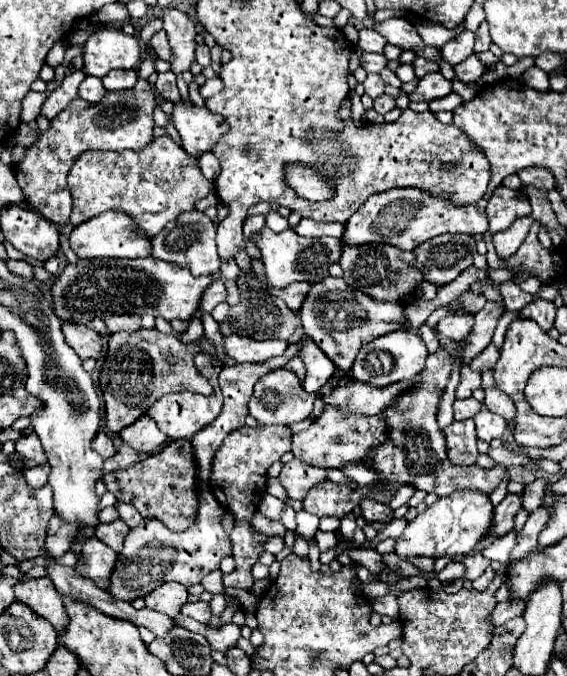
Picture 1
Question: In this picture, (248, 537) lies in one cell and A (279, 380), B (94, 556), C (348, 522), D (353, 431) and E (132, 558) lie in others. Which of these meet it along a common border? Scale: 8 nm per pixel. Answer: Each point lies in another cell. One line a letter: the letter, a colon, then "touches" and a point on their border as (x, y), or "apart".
A: touches (273, 424)
B: apart
C: apart
D: touches (290, 443)
E: touches (215, 498)

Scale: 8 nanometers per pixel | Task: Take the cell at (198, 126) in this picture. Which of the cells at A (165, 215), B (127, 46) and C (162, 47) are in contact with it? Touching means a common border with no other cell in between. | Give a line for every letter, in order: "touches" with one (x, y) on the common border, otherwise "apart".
A: touches (188, 153)
B: apart
C: apart

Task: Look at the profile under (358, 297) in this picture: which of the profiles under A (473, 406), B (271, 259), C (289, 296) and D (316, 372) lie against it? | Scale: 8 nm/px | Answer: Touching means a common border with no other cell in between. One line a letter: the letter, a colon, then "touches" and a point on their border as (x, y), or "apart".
A: apart
B: touches (320, 279)
C: touches (305, 298)
D: touches (322, 351)

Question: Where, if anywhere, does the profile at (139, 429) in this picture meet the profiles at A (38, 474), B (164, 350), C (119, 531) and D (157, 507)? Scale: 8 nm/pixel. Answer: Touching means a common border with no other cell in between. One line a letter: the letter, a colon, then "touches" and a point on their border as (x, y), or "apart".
A: apart
B: touches (132, 423)
C: apart
D: touches (162, 447)

